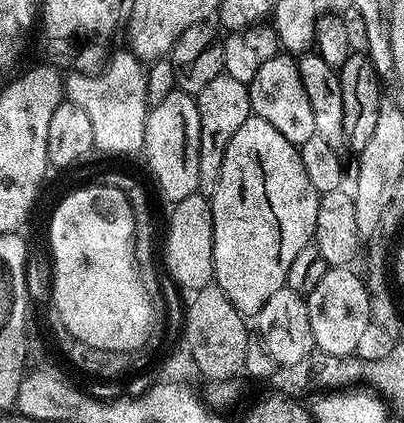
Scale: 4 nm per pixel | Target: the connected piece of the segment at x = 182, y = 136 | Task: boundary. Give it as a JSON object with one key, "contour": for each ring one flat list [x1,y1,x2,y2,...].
{"contour":[[176,88,165,100,154,103,148,109,145,120,145,140,142,157,147,157,147,170,159,189,159,194,168,204,193,196,199,188,197,156,201,148,201,120,197,116,194,97]]}

